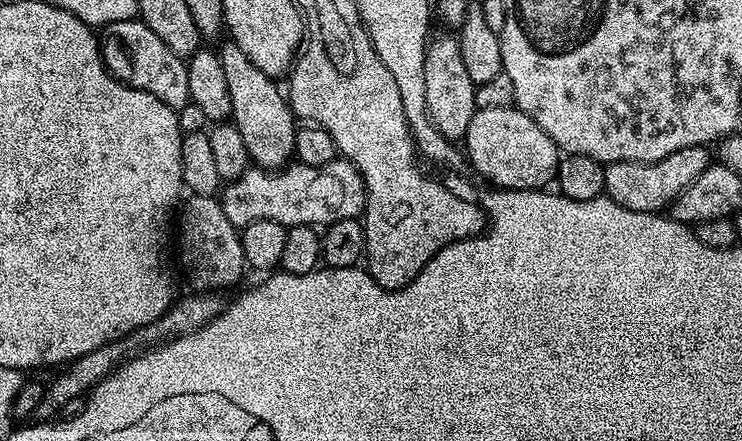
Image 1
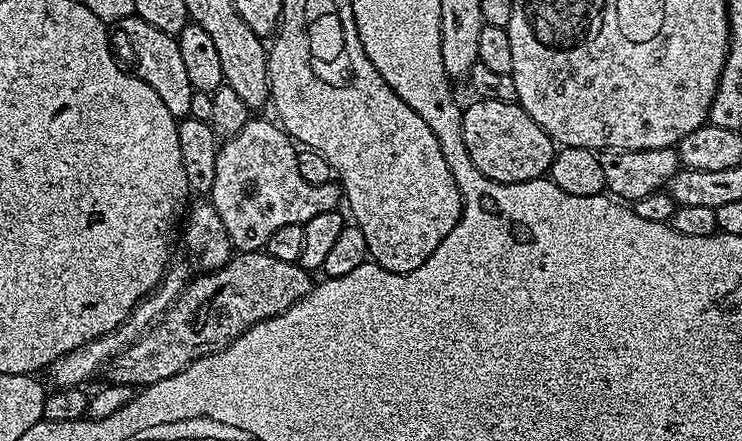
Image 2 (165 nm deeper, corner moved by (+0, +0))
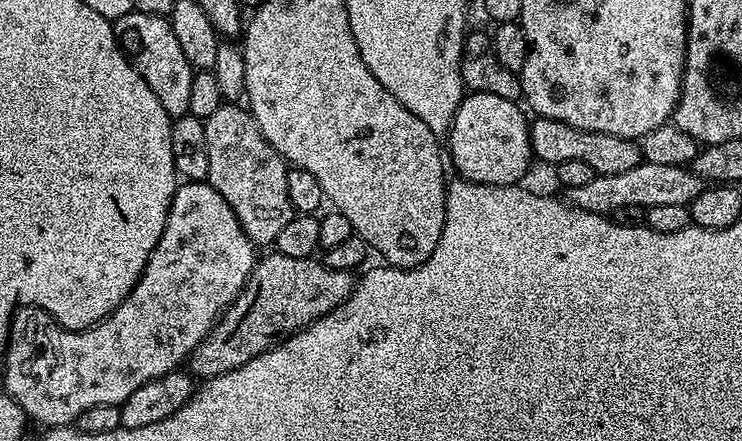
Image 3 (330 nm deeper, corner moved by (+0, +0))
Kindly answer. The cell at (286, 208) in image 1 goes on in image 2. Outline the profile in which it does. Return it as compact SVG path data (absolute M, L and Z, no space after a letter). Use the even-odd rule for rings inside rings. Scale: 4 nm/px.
M249 118L240 133L220 144L218 162L214 166L214 186L210 193L210 201L218 210L218 217L222 218L226 234L229 235L237 253L259 252L267 245L274 230L282 230L282 226L291 224L303 225L317 214L337 211L342 204L342 189L339 183L310 186L310 182L306 182L302 174L298 174L297 145L279 123L269 120Z

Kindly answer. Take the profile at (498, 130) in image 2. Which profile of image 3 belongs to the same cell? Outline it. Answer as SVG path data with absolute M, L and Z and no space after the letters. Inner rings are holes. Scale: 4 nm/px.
M473 92L465 95L446 133L446 152L451 167L452 164L456 167L457 177L476 184L501 186L516 186L523 181L520 179L527 174L528 163L533 163L534 157L528 133L530 120L524 117L525 109L520 106L515 100L498 98L498 94Z

